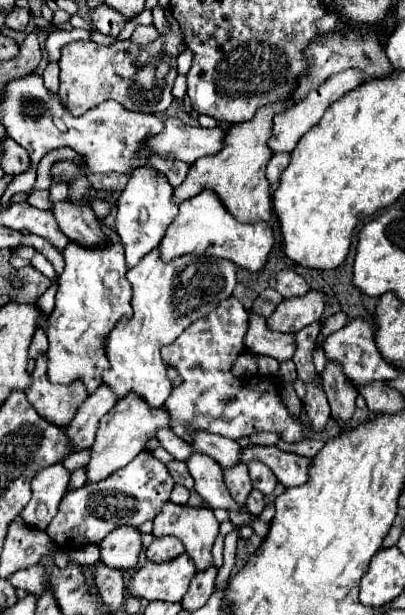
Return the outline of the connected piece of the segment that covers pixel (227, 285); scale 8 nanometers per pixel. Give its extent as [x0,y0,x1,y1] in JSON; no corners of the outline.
[101,249,237,409]

